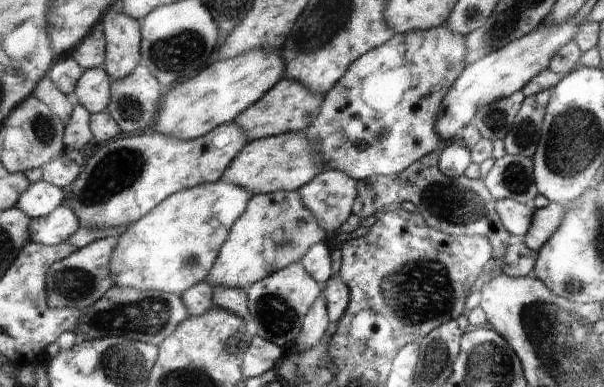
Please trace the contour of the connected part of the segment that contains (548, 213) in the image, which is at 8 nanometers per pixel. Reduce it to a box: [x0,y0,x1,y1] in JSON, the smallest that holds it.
[525,203,563,251]

